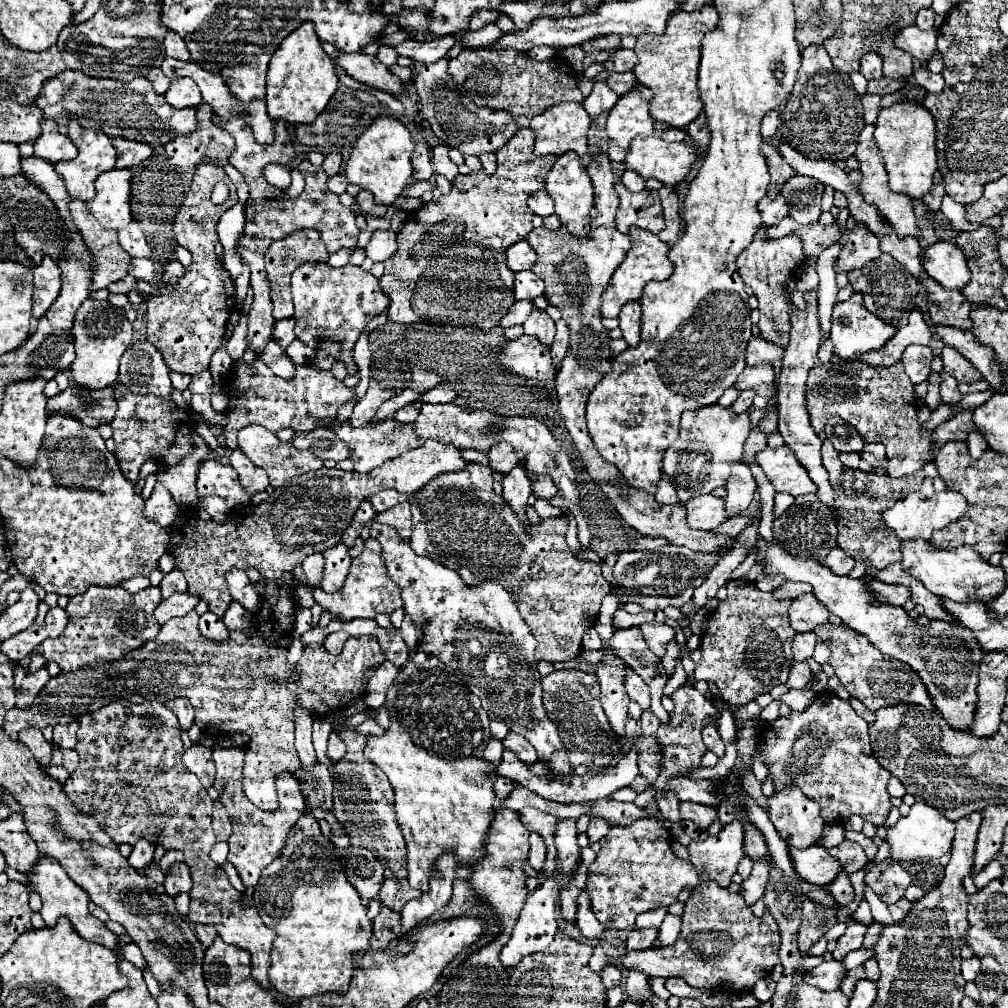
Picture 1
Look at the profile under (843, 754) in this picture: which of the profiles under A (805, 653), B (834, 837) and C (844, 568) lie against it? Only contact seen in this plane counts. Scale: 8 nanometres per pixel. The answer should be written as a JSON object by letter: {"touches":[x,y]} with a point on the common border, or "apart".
{"A":"apart","B":{"touches":[833,823]},"C":"apart"}

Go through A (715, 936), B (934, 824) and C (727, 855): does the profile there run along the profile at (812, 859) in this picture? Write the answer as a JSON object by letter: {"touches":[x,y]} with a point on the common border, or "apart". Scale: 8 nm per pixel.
{"A":"apart","B":"apart","C":"apart"}

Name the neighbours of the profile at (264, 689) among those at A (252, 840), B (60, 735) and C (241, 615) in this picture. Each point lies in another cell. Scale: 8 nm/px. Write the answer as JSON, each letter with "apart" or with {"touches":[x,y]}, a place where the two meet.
{"A":{"touches":[274,783]},"B":{"touches":[66,723]},"C":{"touches":[251,620]}}

